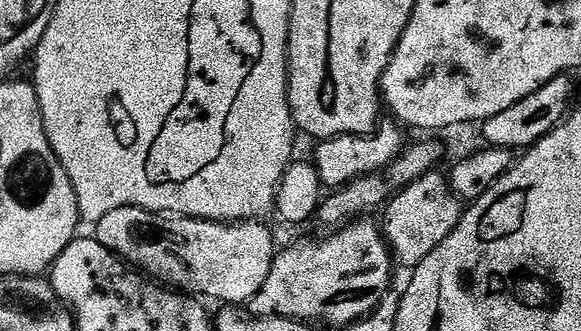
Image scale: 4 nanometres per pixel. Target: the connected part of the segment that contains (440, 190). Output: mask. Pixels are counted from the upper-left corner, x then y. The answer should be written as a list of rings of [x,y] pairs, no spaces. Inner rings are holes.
[[[430,173],[424,175],[411,185],[400,188],[390,198],[384,208],[385,223],[383,230],[385,241],[393,258],[406,269],[417,267],[440,243],[459,225],[463,214],[462,200],[449,188],[448,178],[444,174]]]

